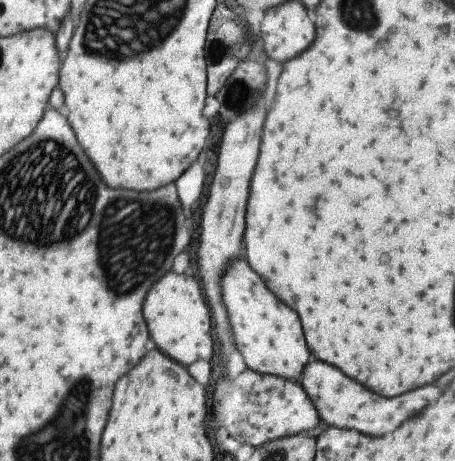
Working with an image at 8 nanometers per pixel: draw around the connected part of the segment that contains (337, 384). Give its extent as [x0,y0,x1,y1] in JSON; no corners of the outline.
[301,360,439,436]

